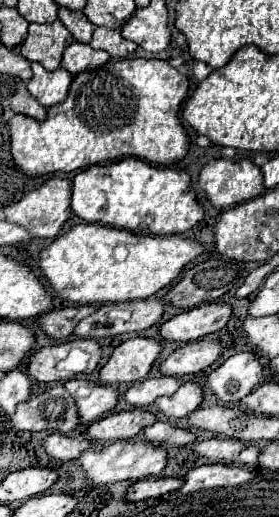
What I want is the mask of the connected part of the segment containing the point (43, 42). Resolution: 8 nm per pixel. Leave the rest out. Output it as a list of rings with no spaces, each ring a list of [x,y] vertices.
[[[59,20],[51,24],[29,24],[29,36],[21,46],[21,54],[29,62],[41,62],[47,70],[57,70],[63,50],[73,42],[75,38]]]

